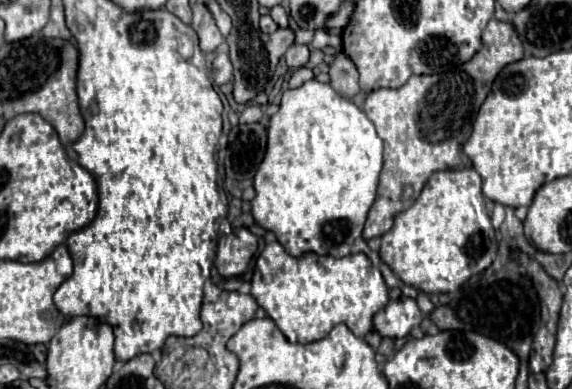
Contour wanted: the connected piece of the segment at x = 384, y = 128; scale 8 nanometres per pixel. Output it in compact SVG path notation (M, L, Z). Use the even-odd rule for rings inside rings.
M490 19L482 33L482 49L460 71L414 75L398 89L376 89L366 97L364 111L384 141L384 167L378 181L378 195L362 231L366 241L390 231L394 217L418 199L434 171L454 169L460 163L462 143L470 137L472 123L492 81L506 63L522 57L524 47L512 23Z

